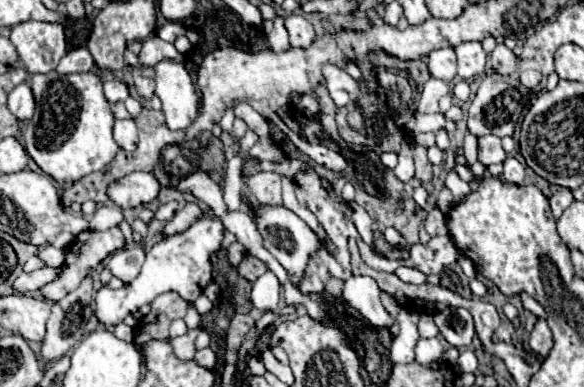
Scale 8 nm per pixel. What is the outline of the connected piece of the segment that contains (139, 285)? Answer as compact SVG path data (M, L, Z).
M200 218L186 232L162 238L146 252L146 262L140 274L130 284L124 284L118 290L110 290L108 286L102 286L96 292L94 318L98 320L100 326L112 328L120 324L130 312L140 310L144 304L150 304L158 294L164 294L170 290L178 292L184 300L194 302L202 294L204 286L212 280L212 266L208 266L208 262L210 262L210 256L216 250L220 250L222 238L224 238L224 226L218 218Z

